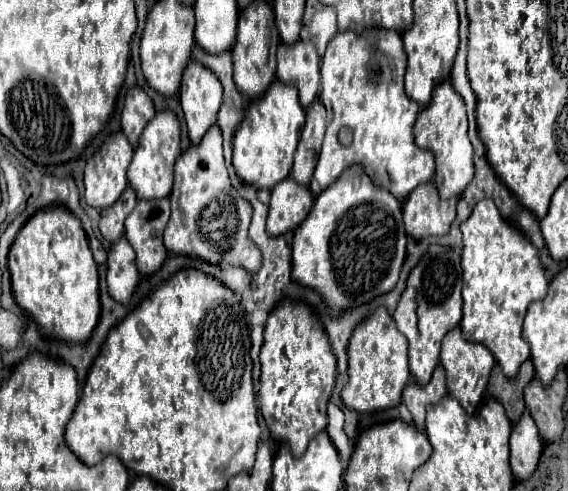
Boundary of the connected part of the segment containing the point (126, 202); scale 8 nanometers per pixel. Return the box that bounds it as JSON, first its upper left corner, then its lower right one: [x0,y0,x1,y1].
[99,187,137,243]

